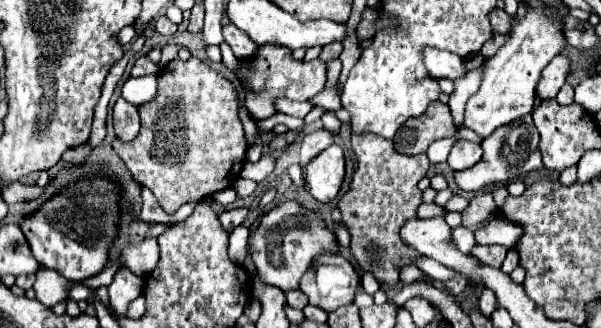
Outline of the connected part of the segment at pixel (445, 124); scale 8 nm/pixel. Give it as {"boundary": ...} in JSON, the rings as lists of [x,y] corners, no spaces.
{"boundary":[[[436,100],[428,106],[428,110],[422,116],[404,122],[400,132],[396,132],[394,136],[394,144],[400,154],[416,156],[426,152],[426,148],[432,142],[440,138],[454,138],[456,134],[458,126],[454,124],[448,104]]]}

